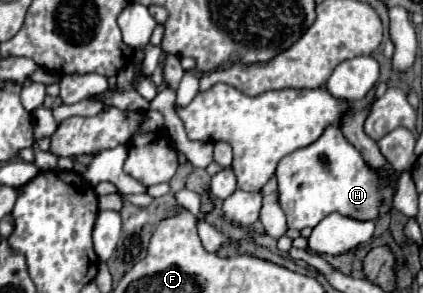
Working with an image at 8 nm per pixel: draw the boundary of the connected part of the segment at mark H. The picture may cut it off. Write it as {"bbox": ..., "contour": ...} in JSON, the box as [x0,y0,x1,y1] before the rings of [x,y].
{"bbox":[278,127,396,231],"contour":[[[326,127],[320,139],[310,147],[294,151],[278,163],[278,193],[288,227],[298,231],[304,227],[314,227],[330,213],[340,213],[358,221],[376,221],[386,215],[392,209],[396,183],[390,191],[378,191],[378,179],[374,179],[374,175],[382,175],[382,169],[370,167],[362,153],[348,143],[338,127]]]}

